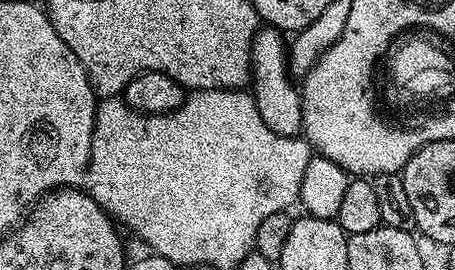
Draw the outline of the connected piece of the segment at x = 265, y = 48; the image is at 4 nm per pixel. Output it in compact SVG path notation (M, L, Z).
M261 26L252 42L252 77L251 86L254 88L258 113L274 133L282 137L296 137L304 130L302 121L301 88L292 84L293 72L289 66L289 44L284 43L285 36L276 28Z

